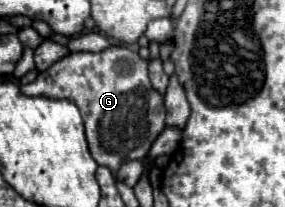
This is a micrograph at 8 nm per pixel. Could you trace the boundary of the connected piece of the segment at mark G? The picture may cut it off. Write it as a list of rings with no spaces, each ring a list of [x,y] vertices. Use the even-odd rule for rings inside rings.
[[[108,46],[102,52],[70,52],[64,58],[60,58],[56,64],[52,64],[48,70],[40,72],[38,78],[32,84],[20,86],[20,90],[26,96],[48,96],[52,100],[72,100],[84,120],[86,126],[86,140],[92,158],[98,166],[106,166],[112,172],[120,168],[120,164],[128,160],[142,160],[156,136],[166,128],[164,124],[164,102],[162,96],[152,88],[148,80],[148,62],[138,56],[138,52],[126,48],[126,46]]]

